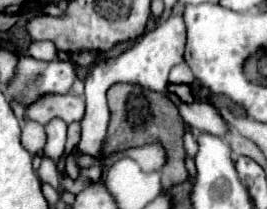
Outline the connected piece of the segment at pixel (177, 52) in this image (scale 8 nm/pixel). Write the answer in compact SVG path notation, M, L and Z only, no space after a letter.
M169 16L163 24L159 24L155 30L147 32L141 36L141 42L137 42L133 48L125 50L117 58L97 58L87 74L85 80L85 104L87 104L87 114L81 122L83 134L81 142L77 146L79 152L91 154L97 158L103 158L101 154L101 144L105 140L107 132L107 122L109 122L109 108L107 108L107 90L117 84L117 82L127 82L133 86L141 86L143 90L151 92L165 92L167 90L167 76L169 70L175 64L183 62L183 52L185 52L185 24L181 16Z

